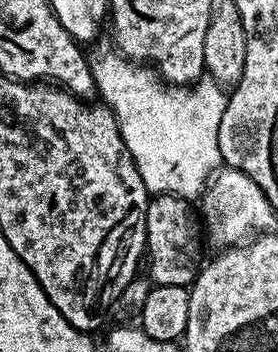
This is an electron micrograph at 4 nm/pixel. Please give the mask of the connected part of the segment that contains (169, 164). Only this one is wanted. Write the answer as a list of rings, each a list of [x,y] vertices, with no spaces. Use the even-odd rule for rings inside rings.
[[[98,42],[92,48],[89,55],[89,64],[91,65],[91,73],[95,77],[95,85],[97,86],[97,95],[103,100],[104,106],[113,110],[113,116],[117,119],[117,128],[121,131],[123,141],[127,145],[127,149],[131,153],[131,157],[135,161],[135,165],[139,169],[139,177],[143,177],[143,185],[154,196],[161,194],[180,195],[182,198],[193,201],[204,192],[211,176],[222,166],[221,154],[219,153],[219,121],[223,121],[223,109],[225,108],[226,92],[220,87],[214,79],[202,77],[192,85],[170,85],[157,74],[152,66],[142,65],[134,60],[125,58],[124,55],[111,49],[105,43]]]

